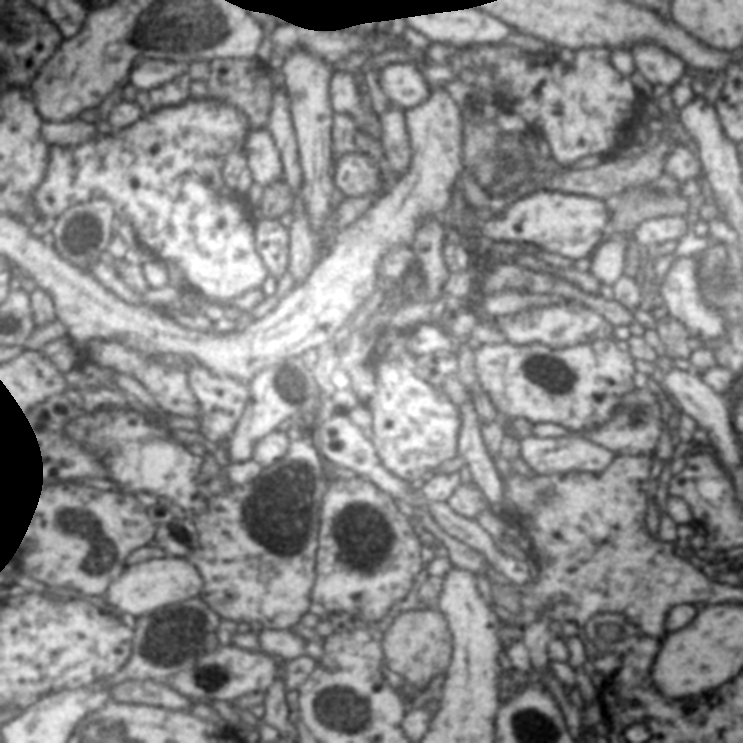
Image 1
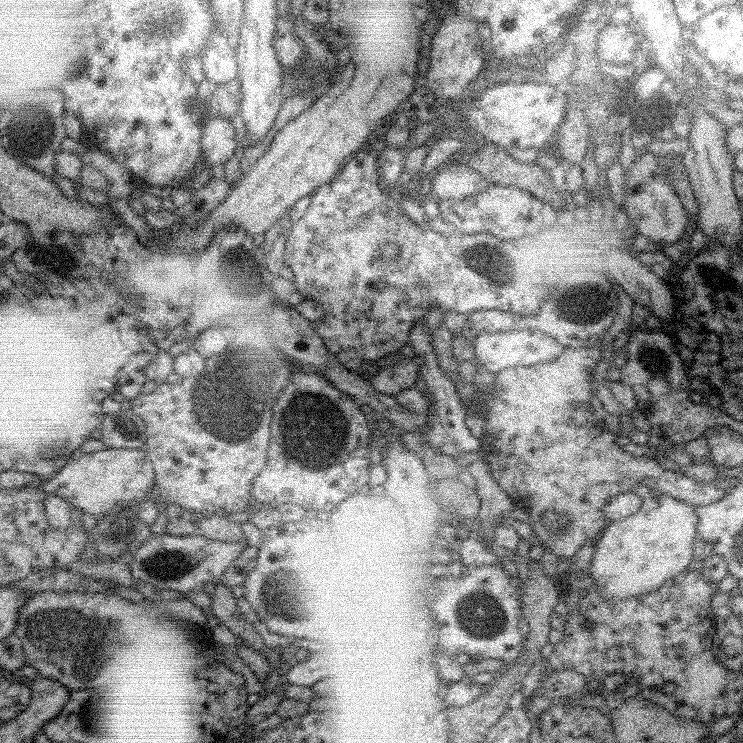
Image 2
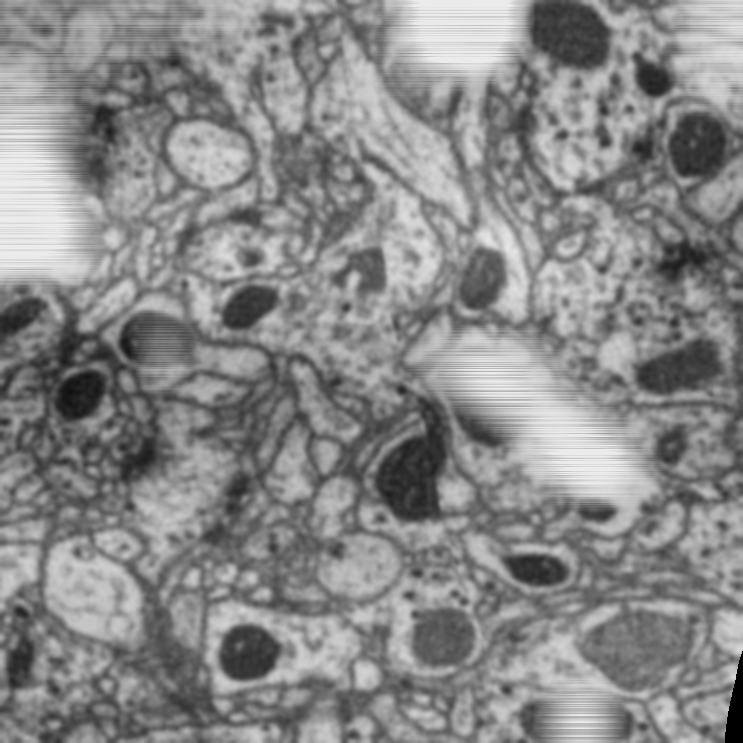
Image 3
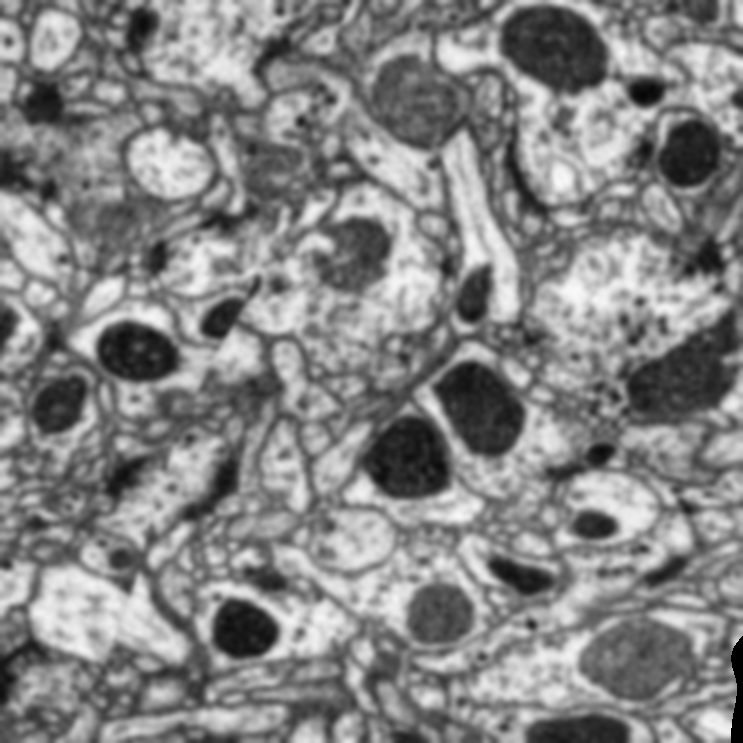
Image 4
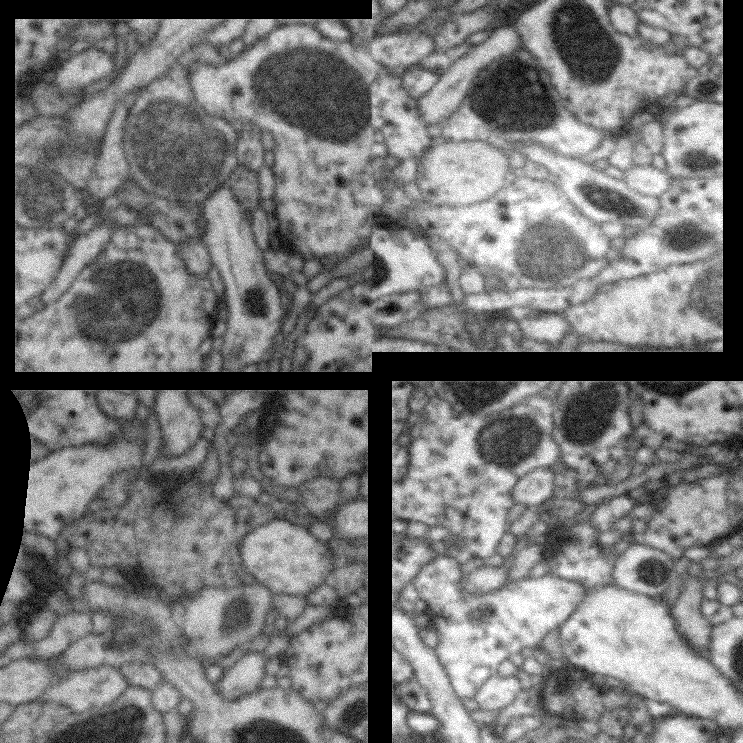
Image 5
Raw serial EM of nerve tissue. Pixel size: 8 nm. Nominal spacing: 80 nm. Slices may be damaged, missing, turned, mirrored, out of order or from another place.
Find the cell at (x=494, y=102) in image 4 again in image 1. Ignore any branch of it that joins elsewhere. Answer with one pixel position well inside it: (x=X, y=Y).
(x=259, y=153)

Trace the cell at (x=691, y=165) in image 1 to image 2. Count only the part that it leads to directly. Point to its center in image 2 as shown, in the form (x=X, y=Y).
(x=616, y=44)

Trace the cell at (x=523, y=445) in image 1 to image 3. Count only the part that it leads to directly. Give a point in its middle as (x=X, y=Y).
(x=213, y=391)

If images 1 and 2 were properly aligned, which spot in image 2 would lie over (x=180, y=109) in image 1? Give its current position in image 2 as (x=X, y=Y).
(x=129, y=0)

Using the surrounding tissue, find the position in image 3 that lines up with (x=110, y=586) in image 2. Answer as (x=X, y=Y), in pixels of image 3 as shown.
(x=607, y=593)

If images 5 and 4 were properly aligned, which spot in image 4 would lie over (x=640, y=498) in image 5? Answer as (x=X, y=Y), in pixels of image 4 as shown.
(x=113, y=485)

